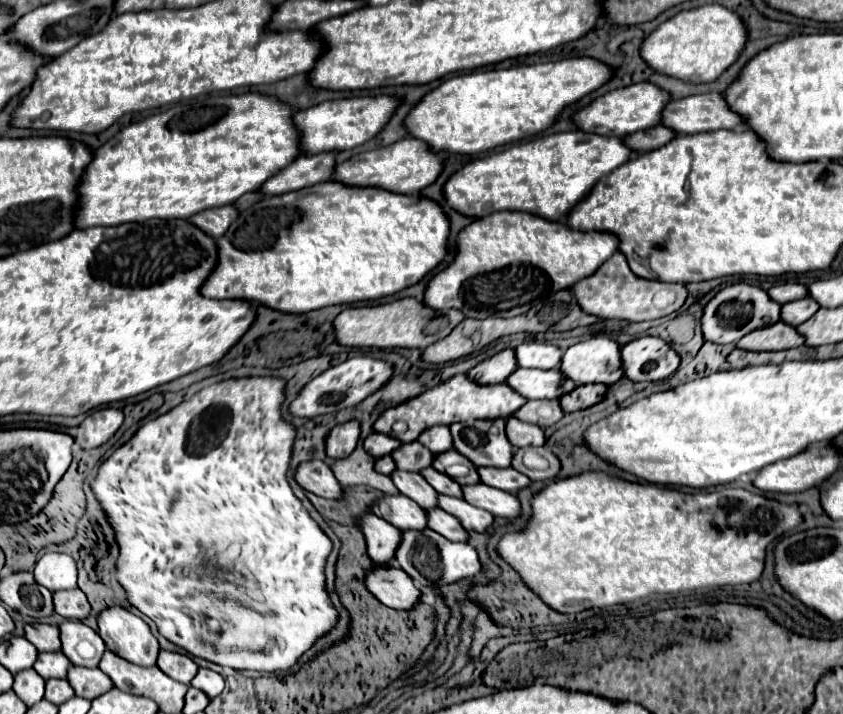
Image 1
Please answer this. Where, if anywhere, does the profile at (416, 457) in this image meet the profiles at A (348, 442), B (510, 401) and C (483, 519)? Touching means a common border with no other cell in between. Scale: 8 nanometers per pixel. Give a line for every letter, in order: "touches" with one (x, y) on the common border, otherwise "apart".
A: apart
B: touches (409, 441)
C: apart

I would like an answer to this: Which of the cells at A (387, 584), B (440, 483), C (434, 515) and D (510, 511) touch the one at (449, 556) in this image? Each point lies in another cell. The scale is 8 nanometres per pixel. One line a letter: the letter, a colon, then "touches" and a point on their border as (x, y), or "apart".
A: touches (407, 575)
B: apart
C: touches (444, 536)
D: apart

